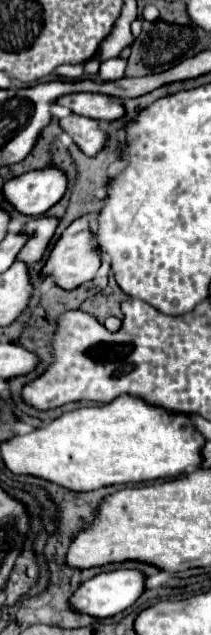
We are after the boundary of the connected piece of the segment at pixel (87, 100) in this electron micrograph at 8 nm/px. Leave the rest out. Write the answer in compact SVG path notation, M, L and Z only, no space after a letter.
M76 92L66 94L56 100L56 104L70 108L74 114L82 114L86 118L94 120L116 120L124 116L122 104L110 104L110 98L106 94L88 94L88 92Z

